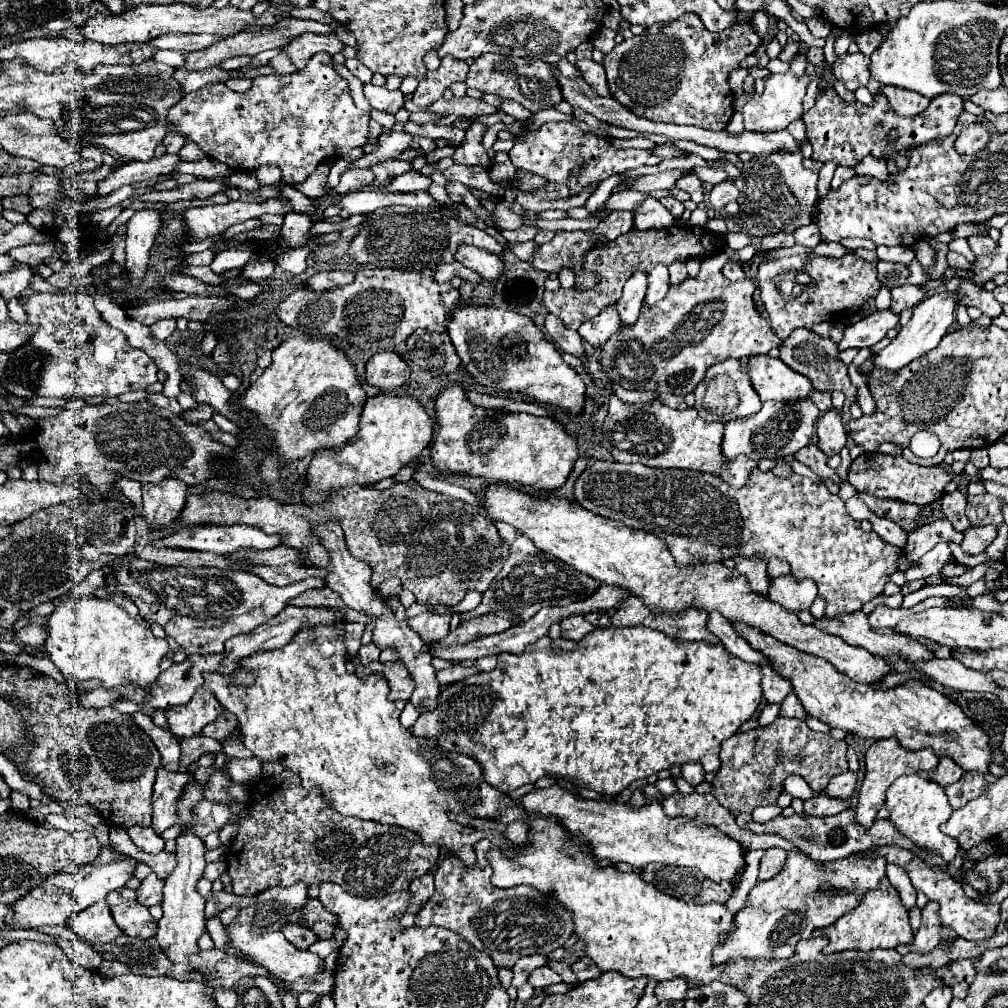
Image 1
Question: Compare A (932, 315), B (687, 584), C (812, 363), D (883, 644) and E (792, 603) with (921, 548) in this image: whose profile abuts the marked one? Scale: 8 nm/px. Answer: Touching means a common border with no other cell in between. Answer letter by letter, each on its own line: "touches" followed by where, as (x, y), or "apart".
A: apart
B: apart
C: apart
D: apart
E: apart

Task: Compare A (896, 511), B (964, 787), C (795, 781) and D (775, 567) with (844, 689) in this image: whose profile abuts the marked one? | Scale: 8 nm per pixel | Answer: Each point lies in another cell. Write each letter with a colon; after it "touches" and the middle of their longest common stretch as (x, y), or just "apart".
A: apart
B: touches (977, 771)
C: apart
D: apart

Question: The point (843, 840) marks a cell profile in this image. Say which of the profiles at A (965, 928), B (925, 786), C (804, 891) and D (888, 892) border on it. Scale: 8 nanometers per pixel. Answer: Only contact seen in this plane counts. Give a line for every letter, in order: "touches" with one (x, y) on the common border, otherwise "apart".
A: touches (913, 851)
B: touches (915, 842)
C: touches (829, 860)
D: apart

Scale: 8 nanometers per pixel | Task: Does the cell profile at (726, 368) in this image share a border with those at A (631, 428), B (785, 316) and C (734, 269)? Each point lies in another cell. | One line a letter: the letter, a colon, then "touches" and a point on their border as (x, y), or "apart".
A: touches (707, 420)
B: apart
C: apart

